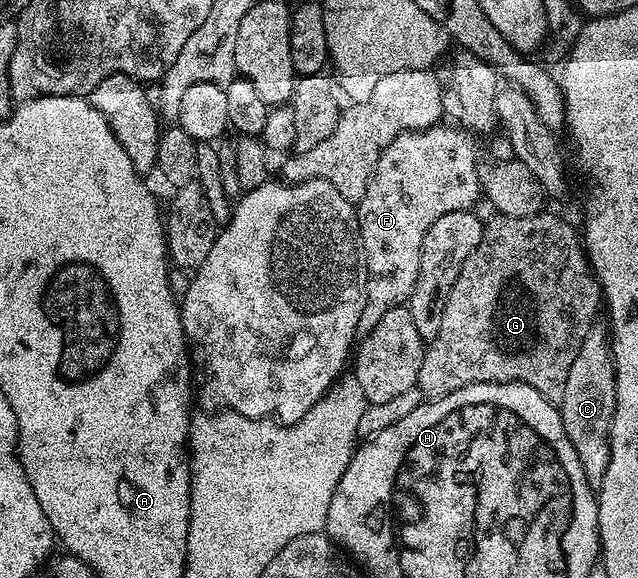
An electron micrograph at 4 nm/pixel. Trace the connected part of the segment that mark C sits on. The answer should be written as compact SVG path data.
M595 324L587 332L583 348L579 348L579 356L575 356L571 372L567 372L565 394L560 400L559 409L567 440L571 440L571 448L575 448L579 464L583 464L589 485L599 488L603 484L603 476L607 476L607 464L611 460L609 429L615 412L613 347L604 325Z

